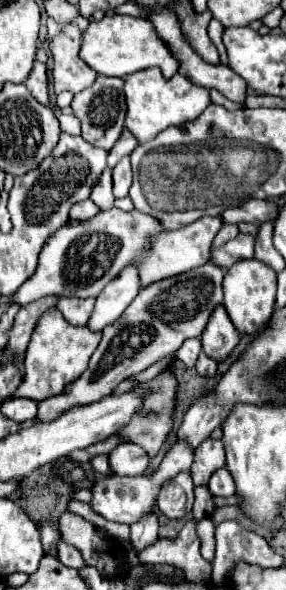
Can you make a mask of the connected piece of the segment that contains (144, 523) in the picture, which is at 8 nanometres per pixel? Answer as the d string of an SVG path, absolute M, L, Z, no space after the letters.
M148 514L146 518L142 518L140 522L134 522L130 526L130 544L134 548L134 552L144 550L148 544L158 540L158 518L156 514Z

